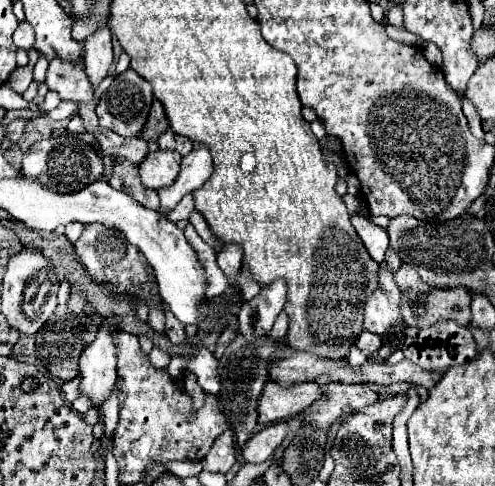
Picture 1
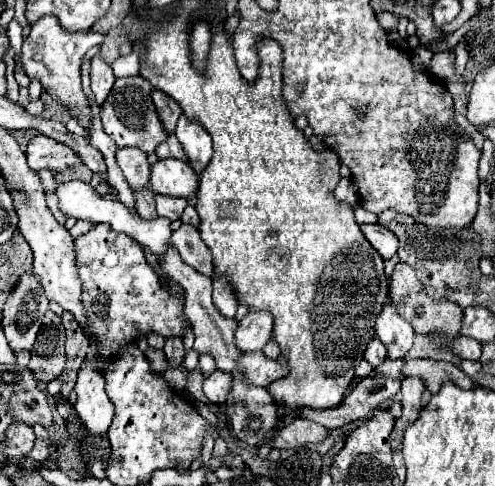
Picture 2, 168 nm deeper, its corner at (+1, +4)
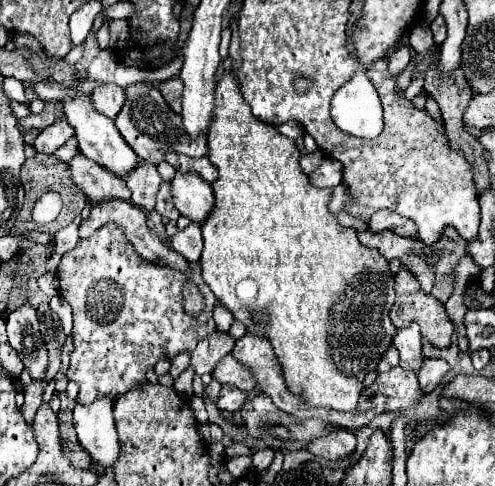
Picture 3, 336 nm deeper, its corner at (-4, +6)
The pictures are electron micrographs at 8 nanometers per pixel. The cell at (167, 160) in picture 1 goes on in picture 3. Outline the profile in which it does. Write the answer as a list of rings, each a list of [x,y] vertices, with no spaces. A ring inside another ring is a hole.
[[[177,170],[177,174],[171,180],[171,196],[175,208],[183,216],[189,216],[193,222],[203,222],[215,202],[209,182],[205,182],[195,172],[181,170]]]

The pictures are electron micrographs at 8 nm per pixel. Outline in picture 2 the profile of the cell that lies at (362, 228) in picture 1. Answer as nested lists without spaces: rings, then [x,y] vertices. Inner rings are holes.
[[[362,224],[360,230],[384,260],[390,260],[396,254],[398,238],[394,238],[394,234],[390,230],[386,230],[384,226],[378,226],[378,224]]]

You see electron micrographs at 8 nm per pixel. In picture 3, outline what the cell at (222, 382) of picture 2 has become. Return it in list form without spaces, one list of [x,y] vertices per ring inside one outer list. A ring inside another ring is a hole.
[[[223,384],[221,386],[221,392],[219,392],[219,398],[217,398],[217,406],[219,410],[229,410],[229,412],[235,412],[243,406],[243,402],[247,400],[247,392],[239,390],[239,388],[231,388],[231,384]]]

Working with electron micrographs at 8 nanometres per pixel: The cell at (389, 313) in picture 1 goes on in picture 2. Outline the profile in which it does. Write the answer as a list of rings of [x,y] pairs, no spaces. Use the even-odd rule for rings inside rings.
[[[388,302],[378,316],[376,322],[376,336],[382,340],[382,344],[388,348],[388,356],[392,360],[404,358],[408,350],[412,348],[414,340],[414,328],[398,316],[394,306]]]

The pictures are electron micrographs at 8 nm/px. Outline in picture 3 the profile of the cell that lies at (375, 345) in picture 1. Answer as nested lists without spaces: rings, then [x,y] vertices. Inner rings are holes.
[[[391,346],[379,360],[379,366],[377,366],[377,372],[387,372],[387,368],[395,368],[399,364],[399,352],[395,346]]]

